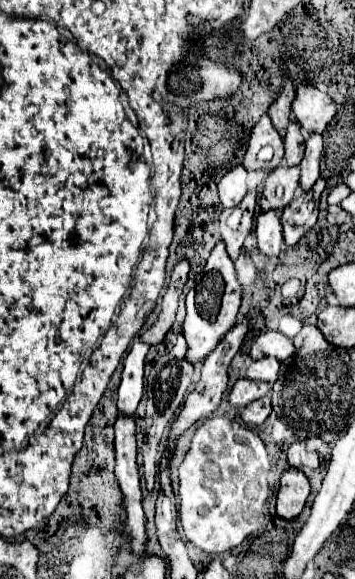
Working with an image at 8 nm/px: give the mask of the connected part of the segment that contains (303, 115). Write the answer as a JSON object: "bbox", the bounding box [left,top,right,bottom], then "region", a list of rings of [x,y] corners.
{"bbox":[292,84,336,134],"region":[[[300,84],[292,102],[294,118],[300,122],[306,134],[324,132],[336,114],[336,104],[328,94],[322,94],[314,84]]]}

